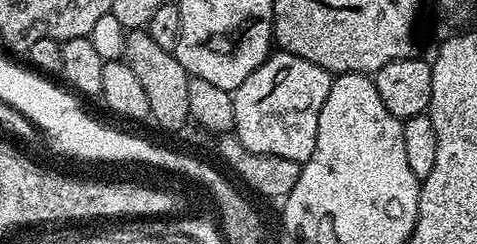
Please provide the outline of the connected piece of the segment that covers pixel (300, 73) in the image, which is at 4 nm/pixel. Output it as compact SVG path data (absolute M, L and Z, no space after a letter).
M281 50L275 51L273 54L267 56L264 63L255 72L248 74L248 78L244 78L242 85L232 94L234 98L233 131L236 133L238 141L252 154L272 154L280 158L292 158L300 165L305 164L308 158L312 158L312 150L316 150L316 126L320 122L320 106L324 106L324 98L328 98L331 79L331 73L326 72L320 66L316 66L316 62L308 62L308 58L300 58L296 54Z

